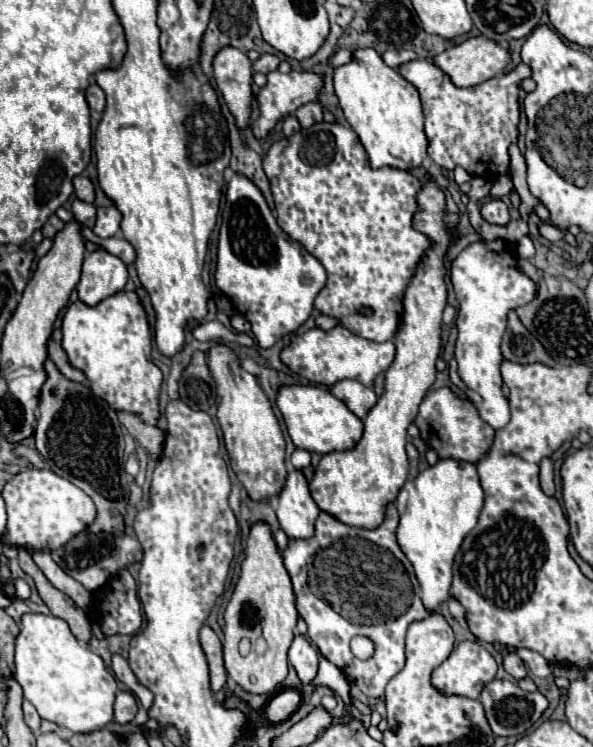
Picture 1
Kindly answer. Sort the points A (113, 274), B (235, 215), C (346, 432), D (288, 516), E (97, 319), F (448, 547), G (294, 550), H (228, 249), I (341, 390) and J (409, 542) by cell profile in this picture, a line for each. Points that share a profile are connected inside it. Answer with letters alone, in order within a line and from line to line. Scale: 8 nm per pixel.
A
B H
C
D
E
F J
G
I

